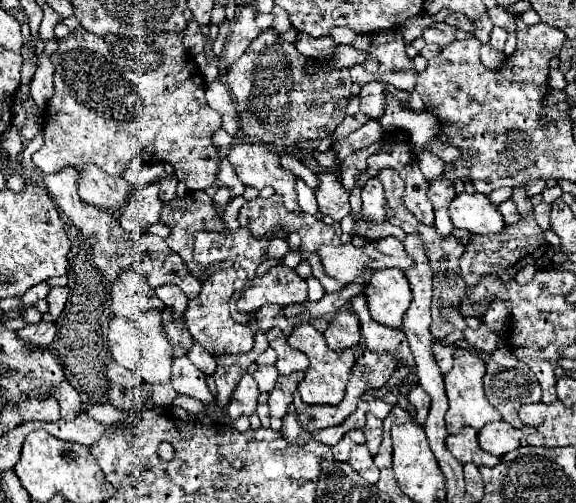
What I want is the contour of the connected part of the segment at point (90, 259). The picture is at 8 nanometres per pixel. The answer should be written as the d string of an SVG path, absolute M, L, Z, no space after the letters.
M66 167L54 175L44 175L46 189L56 201L60 209L60 219L64 221L66 233L72 241L68 259L76 259L74 263L68 263L66 277L88 277L96 283L96 295L102 295L102 279L116 281L122 271L134 269L142 273L152 287L172 283L178 285L188 299L194 299L200 293L200 281L186 269L182 257L178 257L178 253L174 253L162 237L150 233L128 235L108 211L88 205L78 197L76 179L78 173L74 167Z

